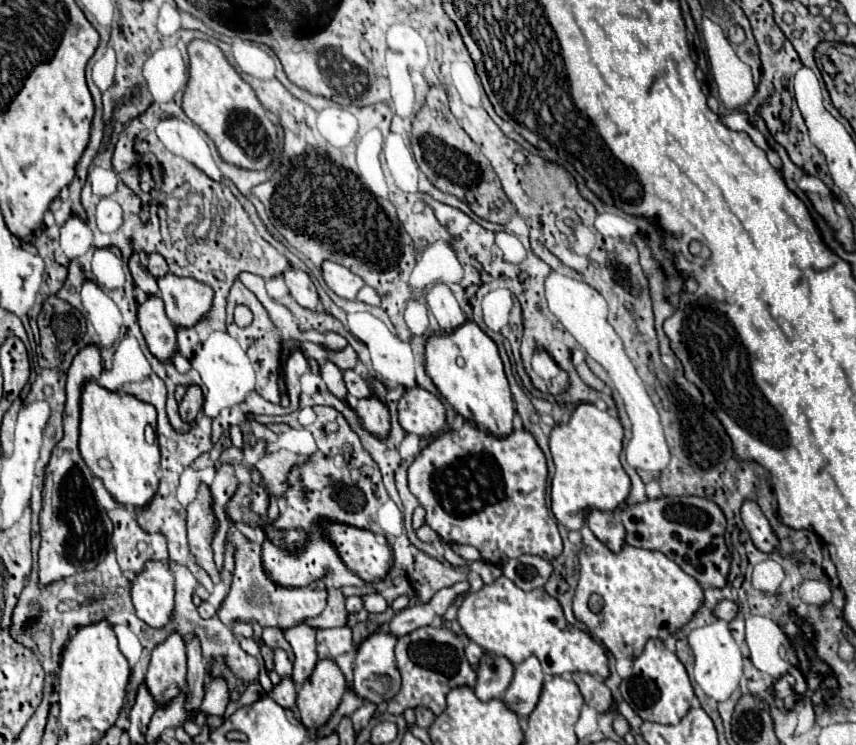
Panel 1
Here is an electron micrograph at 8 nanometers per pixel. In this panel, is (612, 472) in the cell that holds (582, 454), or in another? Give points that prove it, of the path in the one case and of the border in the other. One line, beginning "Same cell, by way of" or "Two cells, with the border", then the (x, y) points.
Same cell, by way of (601, 459)

